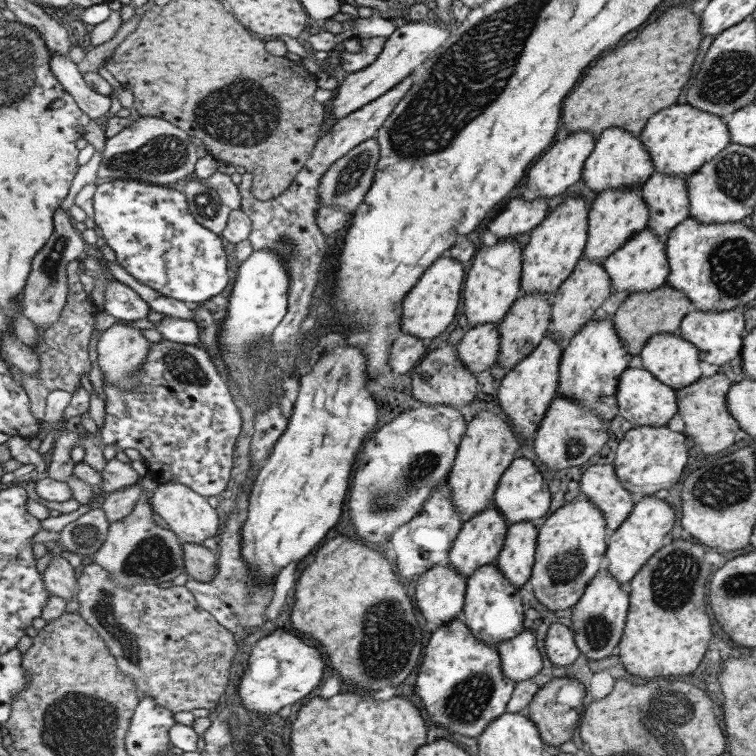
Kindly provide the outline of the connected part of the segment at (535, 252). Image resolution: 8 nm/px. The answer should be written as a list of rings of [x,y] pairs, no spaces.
[[[562,196],[555,201],[557,207],[529,232],[529,241],[521,251],[521,294],[546,292],[553,295],[556,288],[570,276],[575,263],[582,256],[587,238],[587,213],[582,199]]]

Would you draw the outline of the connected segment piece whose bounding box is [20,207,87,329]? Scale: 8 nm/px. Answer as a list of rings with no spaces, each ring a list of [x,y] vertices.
[[[58,207],[52,216],[53,232],[49,239],[32,258],[27,280],[24,284],[23,297],[20,302],[20,311],[37,329],[46,329],[50,324],[59,320],[61,308],[67,296],[65,280],[66,264],[80,260],[87,252],[87,247],[80,242],[80,232],[73,230],[73,221],[65,211]]]

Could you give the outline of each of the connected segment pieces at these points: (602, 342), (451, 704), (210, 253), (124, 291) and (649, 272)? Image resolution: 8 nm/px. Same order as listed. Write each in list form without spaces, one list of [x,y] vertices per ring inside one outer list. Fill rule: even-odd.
[[[612,319],[588,320],[564,345],[558,360],[555,395],[580,402],[582,408],[594,410],[602,420],[612,420],[618,409],[615,396],[617,381],[633,357],[616,335]]]
[[[460,616],[438,626],[430,634],[422,654],[414,692],[433,724],[454,735],[476,738],[489,721],[504,713],[515,682],[503,676],[496,647],[479,642]]]
[[[117,179],[99,184],[93,195],[93,222],[96,232],[113,250],[115,262],[122,266],[136,281],[152,288],[155,292],[179,302],[203,302],[219,295],[229,284],[228,268],[230,259],[225,255],[225,242],[218,234],[201,226],[189,214],[184,194],[179,188]]]
[[[113,280],[104,288],[102,310],[124,323],[147,318],[148,312],[151,311],[148,304],[141,300],[131,287]]]
[[[646,227],[631,237],[602,261],[602,267],[610,280],[611,292],[643,292],[655,290],[664,284],[669,272],[668,262],[665,256],[664,238],[655,236]]]

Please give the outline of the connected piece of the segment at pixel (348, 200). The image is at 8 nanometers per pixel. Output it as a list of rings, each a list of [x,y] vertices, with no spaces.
[[[371,137],[354,146],[341,158],[334,160],[330,164],[331,168],[327,168],[325,174],[319,178],[319,186],[316,187],[319,206],[338,206],[342,210],[352,213],[363,200],[364,194],[373,182],[377,157],[378,146],[374,137]]]

